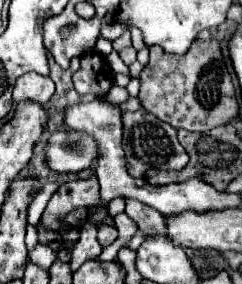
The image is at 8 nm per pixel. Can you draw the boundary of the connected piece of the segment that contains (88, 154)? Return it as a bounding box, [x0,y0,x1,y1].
[46,130,98,172]

